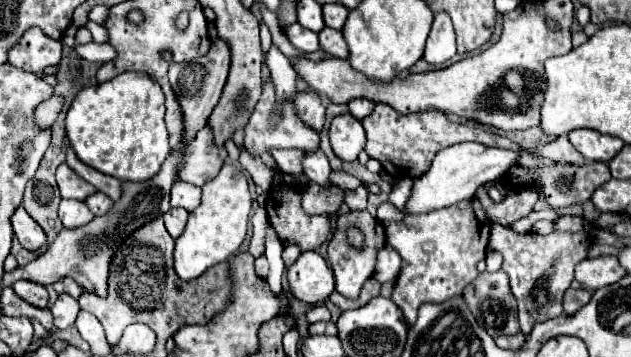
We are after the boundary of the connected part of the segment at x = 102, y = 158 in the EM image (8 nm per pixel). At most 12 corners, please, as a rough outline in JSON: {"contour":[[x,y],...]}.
{"contour":[[122,72],[76,94],[66,136],[118,180],[170,152],[162,90]]}

